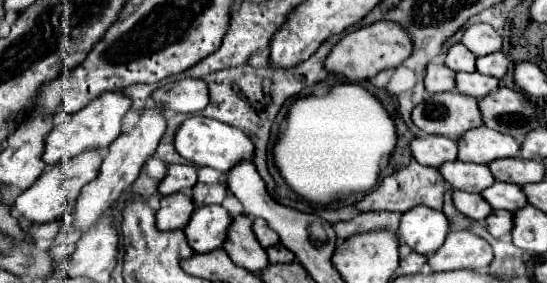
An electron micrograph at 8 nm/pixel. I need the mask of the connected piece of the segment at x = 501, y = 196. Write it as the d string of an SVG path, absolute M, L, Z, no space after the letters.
M494 182L488 190L482 192L482 198L492 206L492 208L502 208L516 212L528 204L528 198L524 198L524 190L516 184L508 182Z

